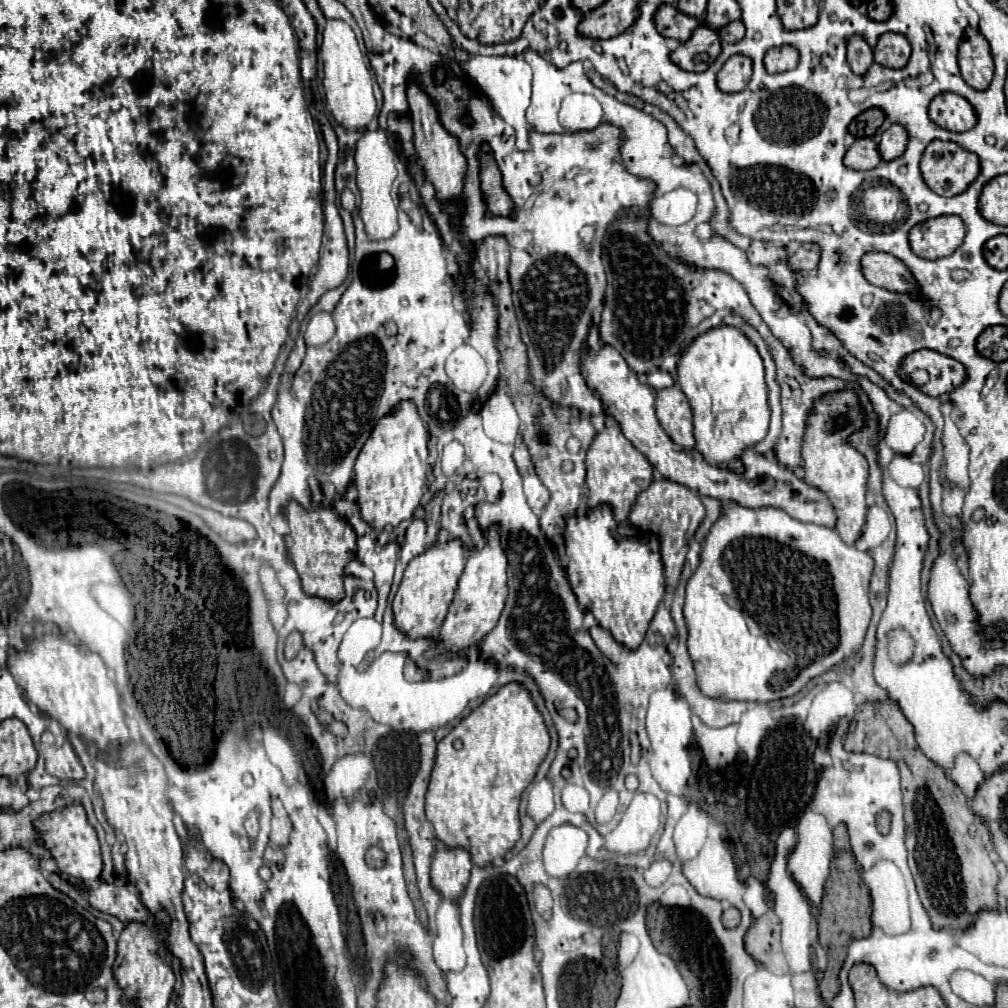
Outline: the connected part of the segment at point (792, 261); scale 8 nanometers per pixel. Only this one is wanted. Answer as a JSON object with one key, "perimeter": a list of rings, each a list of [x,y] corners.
{"perimeter":[[[804,243],[794,255],[790,255],[788,265],[794,271],[812,271],[816,269],[818,261],[820,261],[820,247],[816,243]]]}

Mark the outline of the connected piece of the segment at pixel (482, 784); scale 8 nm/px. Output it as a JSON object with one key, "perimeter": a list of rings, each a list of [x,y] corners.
{"perimeter":[[[508,683],[498,693],[488,697],[438,743],[436,763],[426,793],[426,817],[432,823],[436,837],[448,849],[466,849],[472,857],[472,863],[480,867],[492,863],[496,857],[504,857],[520,839],[520,795],[534,779],[536,769],[546,757],[548,747],[548,729],[530,693],[524,687],[520,687],[518,683]]]}

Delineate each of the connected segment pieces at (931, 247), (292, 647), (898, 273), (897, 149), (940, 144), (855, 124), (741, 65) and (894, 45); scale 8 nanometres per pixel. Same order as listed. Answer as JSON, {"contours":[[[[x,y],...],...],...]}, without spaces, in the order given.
{"contours":[[[[940,215],[912,227],[908,239],[912,251],[928,261],[952,255],[964,241],[966,227],[956,215]]],[[[292,633],[286,637],[286,647],[284,647],[284,657],[286,659],[294,659],[298,655],[298,651],[304,647],[300,633]]],[[[870,251],[864,253],[860,259],[864,277],[878,287],[896,291],[896,293],[916,293],[916,283],[910,275],[910,271],[900,263],[900,259],[882,253],[882,251]]],[[[890,125],[884,133],[882,133],[882,139],[878,143],[878,151],[880,151],[880,157],[884,161],[892,161],[896,157],[900,157],[906,149],[906,143],[908,143],[908,133],[902,125]]],[[[932,141],[922,153],[920,171],[934,193],[952,197],[962,193],[976,179],[980,163],[976,155],[952,141]]],[[[868,109],[860,113],[852,123],[850,123],[850,135],[852,137],[872,137],[880,125],[884,123],[884,113],[880,109]]],[[[734,55],[718,71],[716,85],[724,93],[738,93],[748,85],[750,77],[752,77],[752,61],[744,55]]],[[[884,33],[878,39],[878,45],[874,49],[874,61],[890,67],[890,69],[902,69],[910,59],[910,43],[900,33]]]]}

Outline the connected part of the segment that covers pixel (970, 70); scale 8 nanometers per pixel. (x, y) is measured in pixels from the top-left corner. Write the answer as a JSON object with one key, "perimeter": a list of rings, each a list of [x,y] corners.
{"perimeter":[[[968,27],[964,39],[960,41],[958,63],[960,63],[962,79],[970,87],[974,87],[978,91],[988,89],[992,75],[994,75],[994,63],[992,63],[992,55],[990,55],[990,45],[978,33],[976,27]]]}

